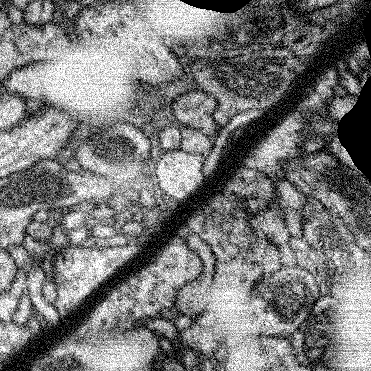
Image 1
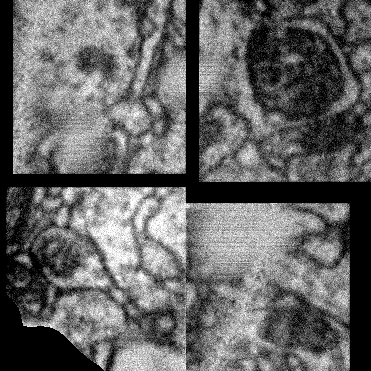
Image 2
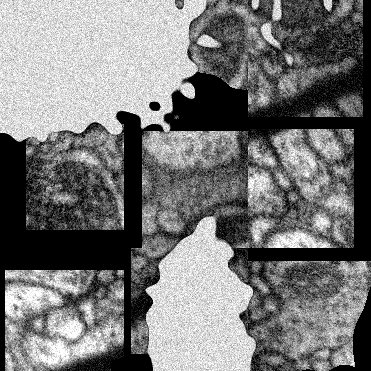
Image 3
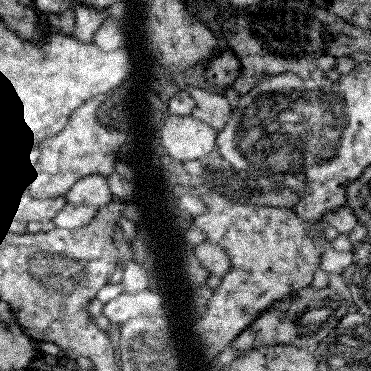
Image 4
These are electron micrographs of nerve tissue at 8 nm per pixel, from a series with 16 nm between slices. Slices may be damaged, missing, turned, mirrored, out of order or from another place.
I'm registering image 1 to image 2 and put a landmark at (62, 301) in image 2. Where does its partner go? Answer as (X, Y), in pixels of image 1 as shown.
(287, 347)

